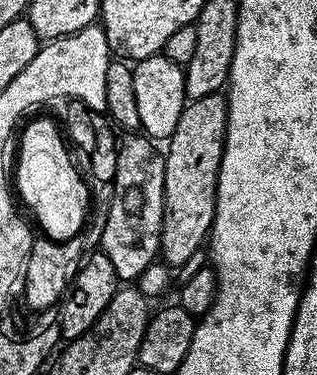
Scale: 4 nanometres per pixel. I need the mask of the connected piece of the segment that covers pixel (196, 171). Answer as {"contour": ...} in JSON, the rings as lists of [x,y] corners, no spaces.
{"contour":[[[222,94],[192,99],[181,113],[181,121],[177,121],[177,129],[173,129],[171,138],[165,143],[163,160],[163,246],[161,259],[168,268],[178,269],[193,257],[208,242],[211,233],[211,222],[215,219],[215,194],[219,184],[219,166],[223,156],[223,146],[227,136],[227,101]]]}

